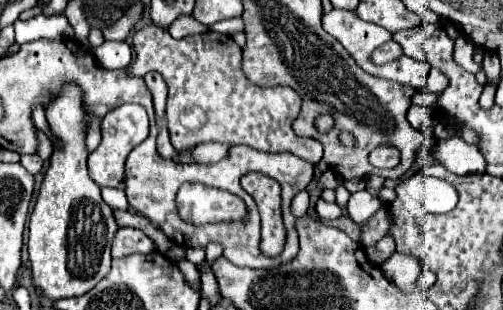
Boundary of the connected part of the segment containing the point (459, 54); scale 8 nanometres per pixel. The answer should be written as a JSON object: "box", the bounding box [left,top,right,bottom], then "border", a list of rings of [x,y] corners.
{"box":[453,36,481,74],"border":[[[459,36],[459,38],[455,40],[453,60],[455,60],[459,66],[463,66],[467,72],[475,74],[475,72],[481,68],[481,64],[473,62],[473,58],[471,58],[471,56],[473,56],[473,44],[467,44],[467,42],[463,42],[463,40],[467,40],[467,38]]]}

